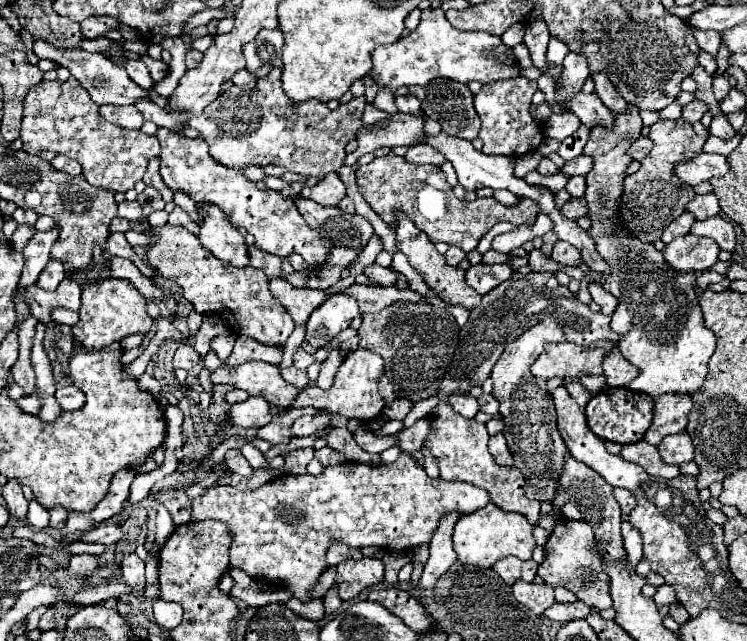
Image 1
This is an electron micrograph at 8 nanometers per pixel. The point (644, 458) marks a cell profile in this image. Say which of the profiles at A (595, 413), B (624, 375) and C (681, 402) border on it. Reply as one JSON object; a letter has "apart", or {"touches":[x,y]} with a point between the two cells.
{"A":{"touches":[633,442]},"B":"apart","C":{"touches":[650,443]}}

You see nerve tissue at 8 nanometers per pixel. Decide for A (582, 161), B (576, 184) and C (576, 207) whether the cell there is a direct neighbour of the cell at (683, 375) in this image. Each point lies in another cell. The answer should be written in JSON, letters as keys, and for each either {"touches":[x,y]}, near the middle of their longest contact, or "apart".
{"A":{"touches":[592,160]},"B":{"touches":[585,187]},"C":{"touches":[586,205]}}

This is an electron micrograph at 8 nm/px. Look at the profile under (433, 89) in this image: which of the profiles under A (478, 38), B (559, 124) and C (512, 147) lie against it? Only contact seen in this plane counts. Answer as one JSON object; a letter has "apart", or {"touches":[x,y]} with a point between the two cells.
{"A":{"touches":[439,77]},"B":"apart","C":{"touches":[475,108]}}

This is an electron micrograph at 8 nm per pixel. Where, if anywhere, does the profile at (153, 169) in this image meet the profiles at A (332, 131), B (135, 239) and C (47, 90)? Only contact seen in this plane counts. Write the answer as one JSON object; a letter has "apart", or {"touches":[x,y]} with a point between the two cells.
{"A":"apart","B":"apart","C":{"touches":[146,166]}}

